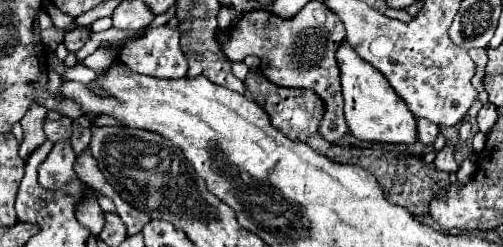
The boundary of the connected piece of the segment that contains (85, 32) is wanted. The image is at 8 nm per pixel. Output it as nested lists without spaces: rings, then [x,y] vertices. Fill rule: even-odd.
[[[79,27],[79,29],[75,29],[75,31],[65,33],[63,43],[65,43],[67,51],[79,51],[79,49],[85,45],[85,41],[89,39],[89,33],[91,33],[91,31],[89,31],[87,27]]]

